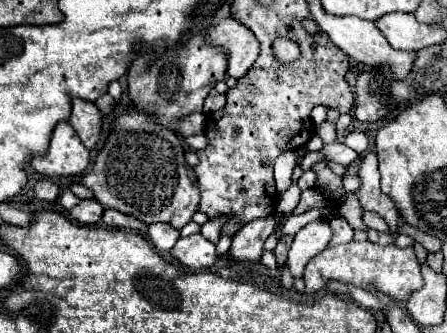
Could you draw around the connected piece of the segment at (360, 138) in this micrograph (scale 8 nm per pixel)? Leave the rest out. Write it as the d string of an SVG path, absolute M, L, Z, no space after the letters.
M353 131L353 133L349 133L349 135L345 137L345 145L351 147L351 149L355 149L355 151L361 155L361 153L367 151L369 141L367 141L367 135L365 135L365 133L361 133L361 131Z

